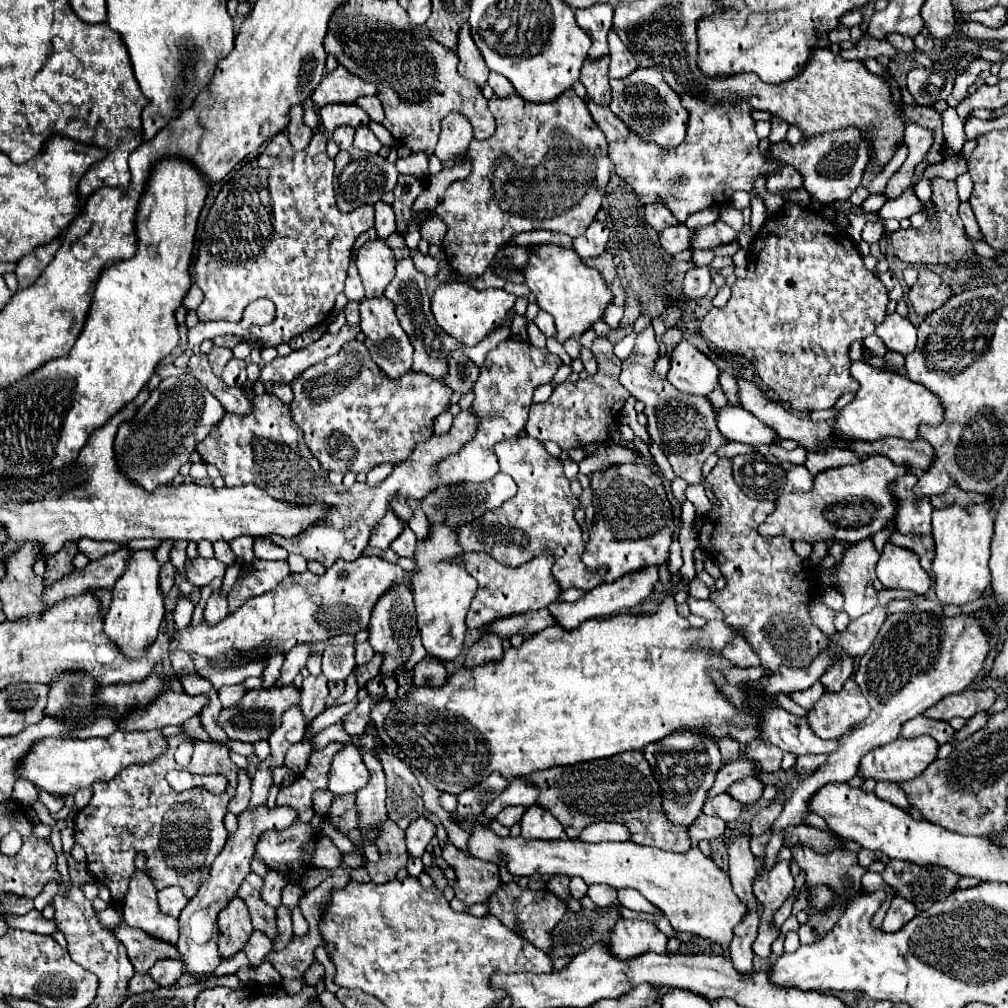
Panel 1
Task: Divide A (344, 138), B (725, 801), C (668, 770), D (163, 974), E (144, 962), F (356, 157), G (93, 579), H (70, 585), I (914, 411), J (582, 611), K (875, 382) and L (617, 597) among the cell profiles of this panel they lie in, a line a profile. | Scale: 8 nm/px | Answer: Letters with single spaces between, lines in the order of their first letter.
A
B
C
D
E
F
G H
I K
J L

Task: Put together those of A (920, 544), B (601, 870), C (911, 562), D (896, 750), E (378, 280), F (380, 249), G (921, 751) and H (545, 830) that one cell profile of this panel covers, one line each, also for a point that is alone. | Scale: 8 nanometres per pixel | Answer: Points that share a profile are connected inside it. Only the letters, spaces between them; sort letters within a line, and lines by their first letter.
A
B
C
D G
E F
H

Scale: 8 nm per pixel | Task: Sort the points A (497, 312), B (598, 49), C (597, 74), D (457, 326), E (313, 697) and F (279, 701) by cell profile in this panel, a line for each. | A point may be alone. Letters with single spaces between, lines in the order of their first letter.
A D
B
C
E
F

